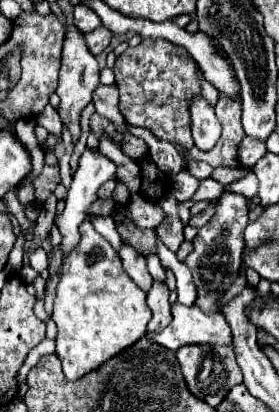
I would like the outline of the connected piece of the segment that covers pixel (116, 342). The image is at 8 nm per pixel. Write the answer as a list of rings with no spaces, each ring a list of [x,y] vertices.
[[[90,221],[80,227],[80,233],[80,245],[64,259],[64,269],[60,269],[52,315],[58,327],[56,355],[62,361],[62,371],[68,381],[82,379],[122,349],[134,345],[144,335],[152,317],[144,291],[124,273],[122,261],[110,243]]]

